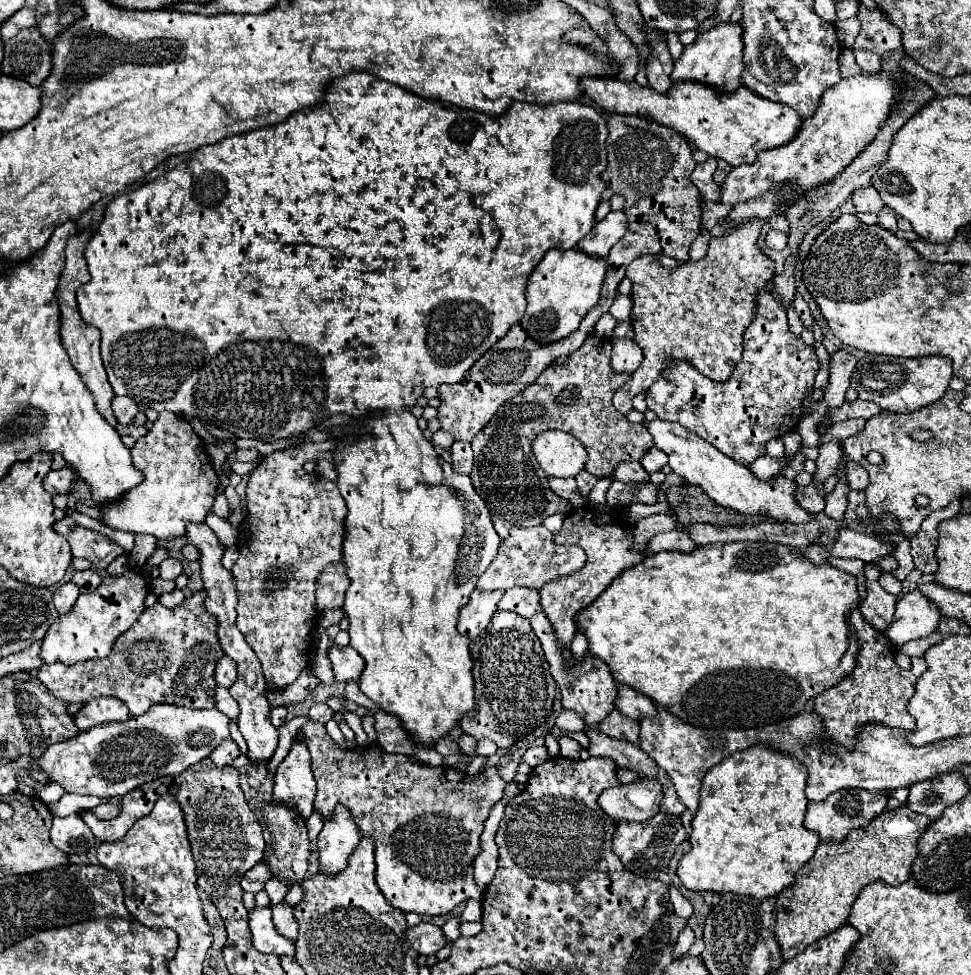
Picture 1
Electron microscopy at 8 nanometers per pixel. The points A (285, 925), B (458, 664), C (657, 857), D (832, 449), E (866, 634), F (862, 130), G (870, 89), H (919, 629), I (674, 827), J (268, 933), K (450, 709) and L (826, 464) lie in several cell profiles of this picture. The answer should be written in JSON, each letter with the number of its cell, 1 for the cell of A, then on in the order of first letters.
{"A":1,"B":2,"C":3,"D":4,"E":5,"F":6,"G":6,"H":7,"I":3,"J":8,"K":2,"L":4}

